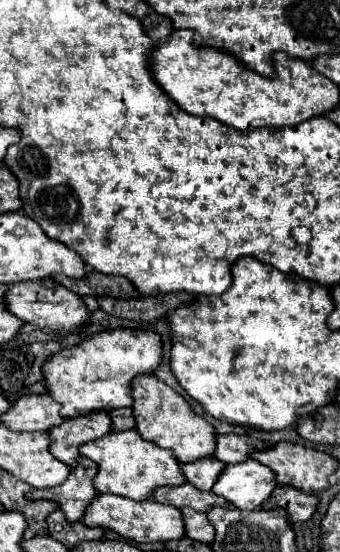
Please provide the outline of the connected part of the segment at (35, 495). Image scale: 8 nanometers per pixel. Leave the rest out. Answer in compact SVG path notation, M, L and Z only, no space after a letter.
M79 463L63 485L51 489L33 489L29 493L29 499L57 501L65 517L71 523L77 523L83 519L85 509L91 505L91 501L99 495L93 487L93 477L97 471L99 467L95 463Z

